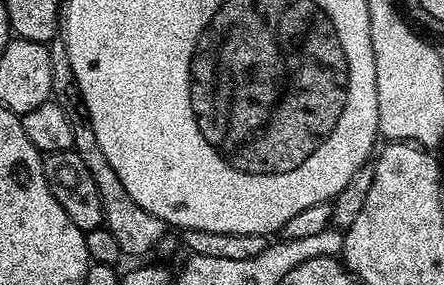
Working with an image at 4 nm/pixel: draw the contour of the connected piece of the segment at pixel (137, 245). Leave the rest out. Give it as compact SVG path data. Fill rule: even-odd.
M53 40L50 48L52 51L52 97L60 104L62 111L66 111L70 123L74 125L72 148L78 155L82 155L82 163L90 167L90 175L94 175L94 183L98 183L98 195L102 199L104 212L104 225L114 235L124 255L140 257L136 259L147 258L144 256L163 239L164 232L166 232L165 223L162 219L158 219L158 215L150 215L146 207L138 207L138 203L130 199L126 187L122 187L122 179L114 175L114 167L110 167L110 162L106 159L102 147L98 147L98 135L94 135L92 126L85 123L86 110L80 100L80 88L76 85L74 71L70 67L70 59L63 40Z

